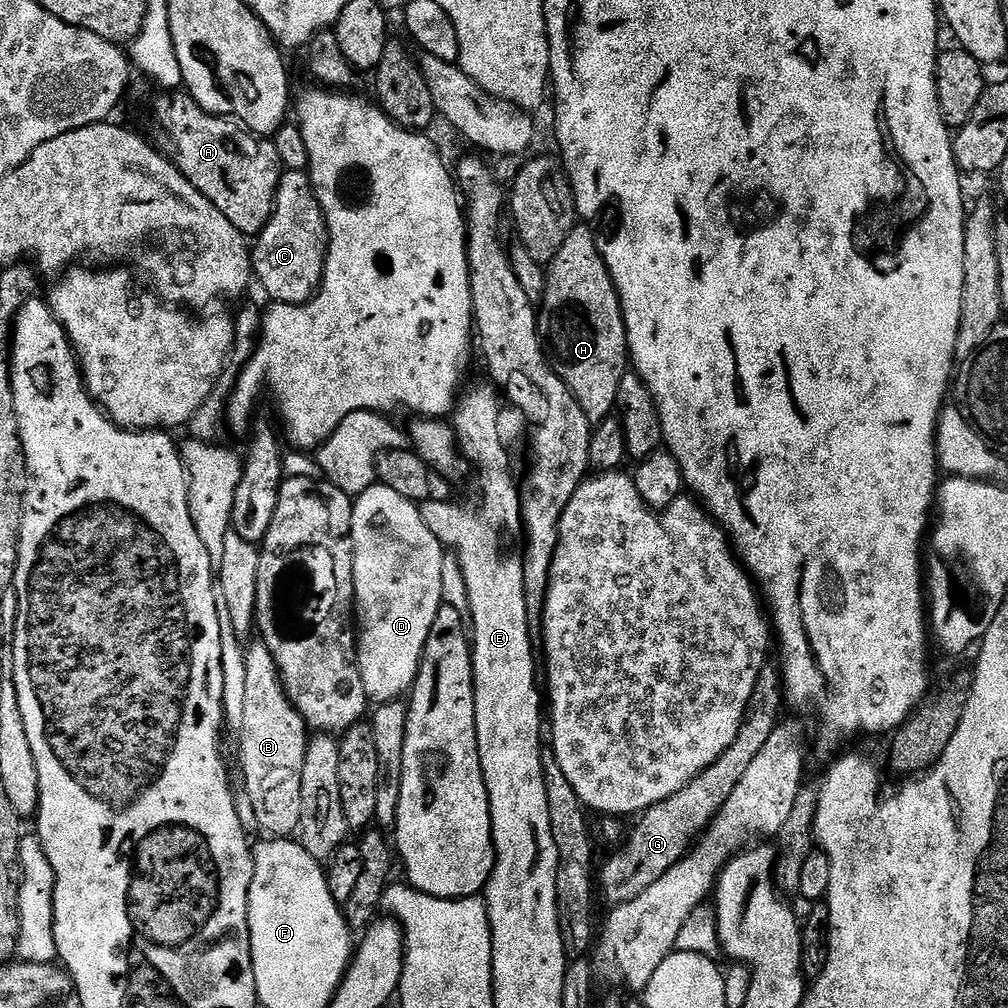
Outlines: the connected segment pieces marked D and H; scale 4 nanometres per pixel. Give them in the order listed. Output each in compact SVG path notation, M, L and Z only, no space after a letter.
M379 482L355 497L351 538L354 620L358 625L356 660L360 663L362 686L366 686L368 699L379 706L401 699L416 683L426 638L430 638L430 626L434 626L434 618L438 618L438 610L444 603L442 570L445 568L446 549L434 534L430 534L430 526L422 522L419 507L402 498L398 490L390 490Z
M572 228L566 242L562 242L562 250L547 265L538 327L549 364L582 406L582 414L595 426L616 412L618 385L629 371L630 353L620 296L604 261L601 241L596 241L588 228Z

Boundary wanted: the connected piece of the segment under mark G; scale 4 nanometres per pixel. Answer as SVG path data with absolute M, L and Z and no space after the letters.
M766 666L760 671L760 677L754 686L754 694L750 694L750 702L746 702L746 714L742 718L738 738L734 738L734 742L724 751L722 758L718 758L709 768L702 770L702 774L695 776L687 786L675 792L669 800L658 802L643 813L637 819L640 821L637 822L636 829L629 836L627 833L626 839L616 848L618 849L617 852L605 862L604 869L601 872L599 869L598 892L599 895L600 892L604 895L604 900L608 903L608 906L625 904L634 898L638 898L638 894L642 894L642 890L654 886L654 882L658 882L658 878L662 878L662 874L666 874L666 870L670 870L670 866L674 866L684 857L693 841L707 829L708 825L715 820L716 815L720 813L726 798L730 798L730 794L734 794L734 786L738 786L738 781L742 778L742 774L746 774L750 762L754 762L754 757L760 753L762 746L766 746L770 734L774 734L777 724L781 723L782 720L780 707L785 707L785 704L786 697L782 673L779 667Z

